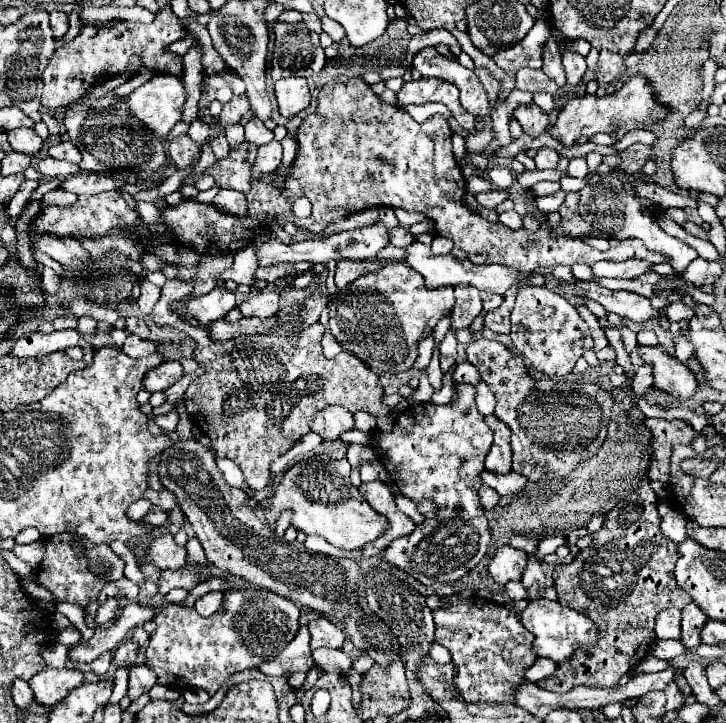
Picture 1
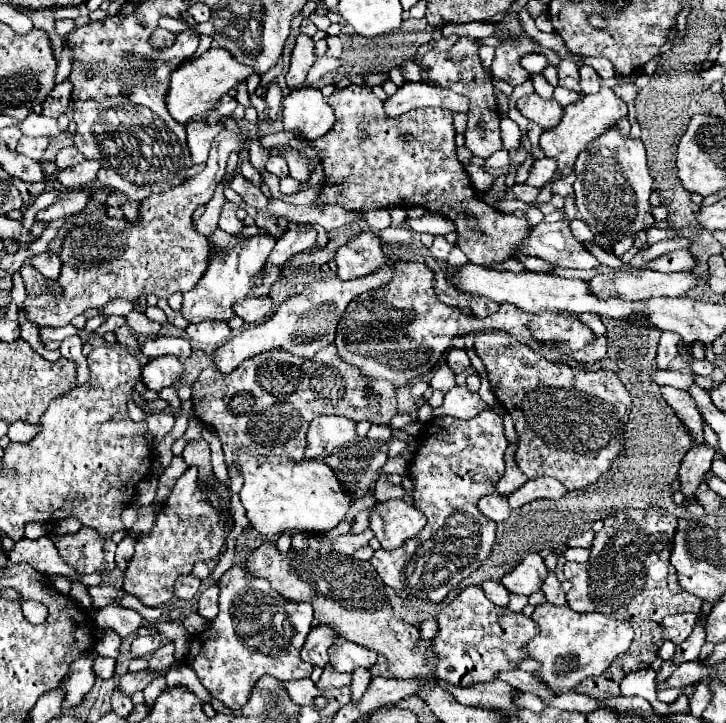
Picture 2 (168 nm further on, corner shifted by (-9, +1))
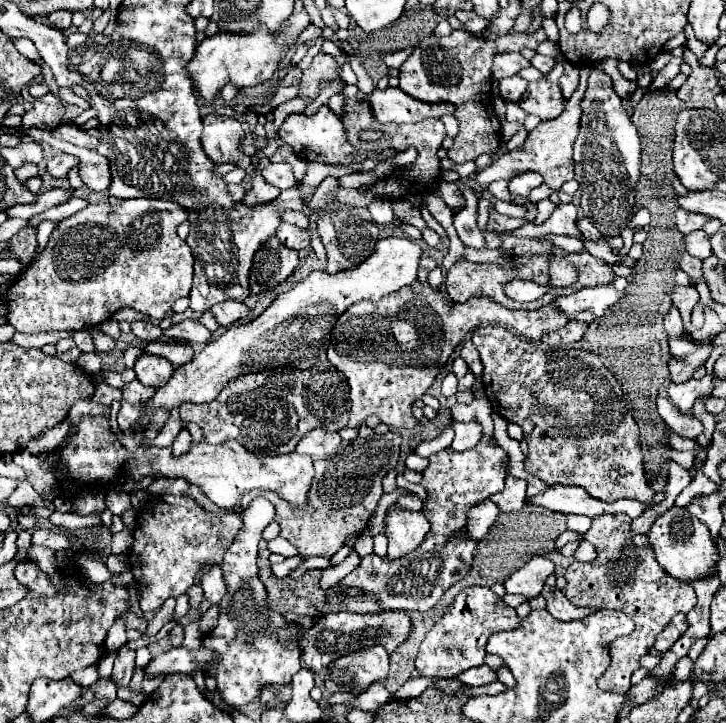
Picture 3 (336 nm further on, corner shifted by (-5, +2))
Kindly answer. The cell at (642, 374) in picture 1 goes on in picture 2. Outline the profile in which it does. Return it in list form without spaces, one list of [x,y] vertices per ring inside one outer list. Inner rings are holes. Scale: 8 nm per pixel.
[[[662,332],[660,336],[660,344],[658,344],[658,356],[656,356],[656,362],[658,362],[658,370],[664,370],[668,368],[670,360],[676,356],[678,348],[674,342],[680,342],[682,338],[674,332]]]

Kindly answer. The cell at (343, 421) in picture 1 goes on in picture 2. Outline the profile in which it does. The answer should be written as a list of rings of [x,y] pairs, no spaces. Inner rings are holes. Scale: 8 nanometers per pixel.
[[[316,416],[308,428],[306,458],[322,458],[334,454],[356,440],[356,422],[344,416]]]

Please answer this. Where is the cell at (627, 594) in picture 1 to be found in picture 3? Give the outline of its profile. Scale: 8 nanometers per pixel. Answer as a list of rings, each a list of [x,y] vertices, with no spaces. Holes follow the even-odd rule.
[[[616,513],[616,515],[600,515],[596,519],[592,519],[592,527],[588,529],[588,533],[584,535],[584,539],[588,539],[594,547],[596,547],[596,561],[592,563],[572,563],[566,571],[566,587],[562,589],[564,597],[578,605],[578,607],[606,607],[606,609],[616,609],[622,613],[628,613],[628,617],[632,617],[632,621],[636,623],[636,629],[626,635],[626,637],[618,637],[616,641],[612,641],[610,645],[610,657],[612,663],[606,669],[606,673],[598,679],[598,687],[604,691],[614,691],[614,693],[626,693],[630,689],[630,675],[640,667],[638,659],[648,653],[656,641],[656,635],[660,631],[664,631],[664,627],[668,625],[668,621],[676,615],[676,613],[688,613],[694,605],[696,605],[696,593],[688,583],[676,581],[674,577],[668,577],[668,573],[664,573],[664,569],[658,565],[652,545],[648,543],[646,535],[632,535],[630,531],[630,521],[626,515]]]

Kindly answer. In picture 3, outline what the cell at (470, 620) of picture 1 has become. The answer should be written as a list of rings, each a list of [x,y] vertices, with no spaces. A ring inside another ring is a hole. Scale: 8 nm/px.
[[[468,587],[456,597],[450,611],[430,629],[430,633],[422,641],[416,657],[416,667],[428,677],[456,677],[458,673],[484,663],[484,647],[490,635],[498,631],[510,631],[518,623],[520,619],[516,611],[488,587]]]

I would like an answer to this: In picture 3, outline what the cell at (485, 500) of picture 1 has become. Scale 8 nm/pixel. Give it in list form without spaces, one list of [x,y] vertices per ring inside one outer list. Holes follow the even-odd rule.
[[[490,499],[470,507],[468,525],[464,527],[466,537],[472,541],[480,541],[486,535],[486,531],[492,527],[492,523],[496,521],[498,513],[500,513],[500,509],[496,509],[496,505],[492,505]]]

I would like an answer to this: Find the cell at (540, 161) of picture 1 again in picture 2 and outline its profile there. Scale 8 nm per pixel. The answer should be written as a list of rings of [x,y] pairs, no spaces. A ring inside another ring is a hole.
[[[546,156],[540,158],[540,160],[536,160],[534,166],[532,166],[532,172],[530,172],[528,180],[526,180],[526,184],[536,186],[536,188],[544,186],[544,182],[548,182],[548,180],[552,178],[552,174],[554,174],[556,168],[558,168],[556,162],[552,162],[552,160],[546,158]]]

